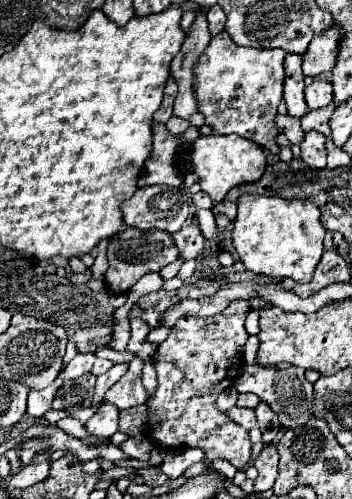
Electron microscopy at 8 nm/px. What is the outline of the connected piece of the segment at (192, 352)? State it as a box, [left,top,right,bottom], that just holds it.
[147,299,251,469]

